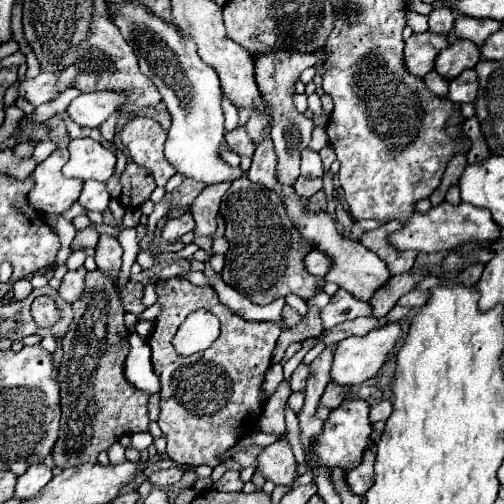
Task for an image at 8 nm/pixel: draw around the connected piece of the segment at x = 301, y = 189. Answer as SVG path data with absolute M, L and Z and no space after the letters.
M299 177L293 187L295 187L295 191L297 191L301 197L307 197L307 199L309 199L311 195L315 195L315 193L321 189L321 179L319 179L319 177L317 177L317 179Z

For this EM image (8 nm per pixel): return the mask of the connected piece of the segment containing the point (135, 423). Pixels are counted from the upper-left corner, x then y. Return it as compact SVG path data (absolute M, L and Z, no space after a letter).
M101 269L89 271L85 275L85 291L73 303L73 321L67 335L63 337L63 359L59 365L59 385L61 385L61 427L59 439L53 447L53 461L57 467L77 467L83 463L97 463L97 455L107 451L121 435L131 435L139 431L149 431L147 399L149 393L133 387L125 379L125 357L129 353L129 331L123 323L123 307L119 301L117 287L109 275Z

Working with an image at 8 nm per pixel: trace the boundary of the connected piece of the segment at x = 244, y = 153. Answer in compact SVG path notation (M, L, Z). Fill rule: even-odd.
M237 127L237 129L227 131L225 141L227 141L229 149L235 151L239 157L253 157L255 145L253 145L251 139L245 135L245 129L243 129L243 127Z

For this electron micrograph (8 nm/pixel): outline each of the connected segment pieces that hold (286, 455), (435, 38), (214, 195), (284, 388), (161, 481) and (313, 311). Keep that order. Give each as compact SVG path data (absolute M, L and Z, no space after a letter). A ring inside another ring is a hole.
M285 439L269 445L257 457L255 471L259 471L265 481L273 481L275 485L291 485L295 479L295 457Z
M415 33L405 41L405 63L409 73L417 77L425 77L433 65L435 57L441 49L449 47L449 33Z
M217 183L213 187L205 187L199 197L191 203L189 213L195 219L195 233L197 235L211 235L215 231L215 217L219 211L221 197L225 195L229 183Z
M284 380L265 403L265 409L263 409L263 415L259 421L261 432L272 433L280 438L284 437L286 431L284 409L291 393L288 382Z
M173 465L173 467L167 467L167 469L159 469L155 473L149 475L149 481L155 485L155 487L167 487L167 485L173 485L177 483L181 477L183 477L185 469L179 467L179 465Z
M309 307L307 315L303 315L301 323L295 325L289 330L283 331L277 342L275 349L272 354L272 363L280 363L285 355L287 347L291 343L300 343L306 340L307 338L315 337L323 331L321 327L320 311L317 307Z

